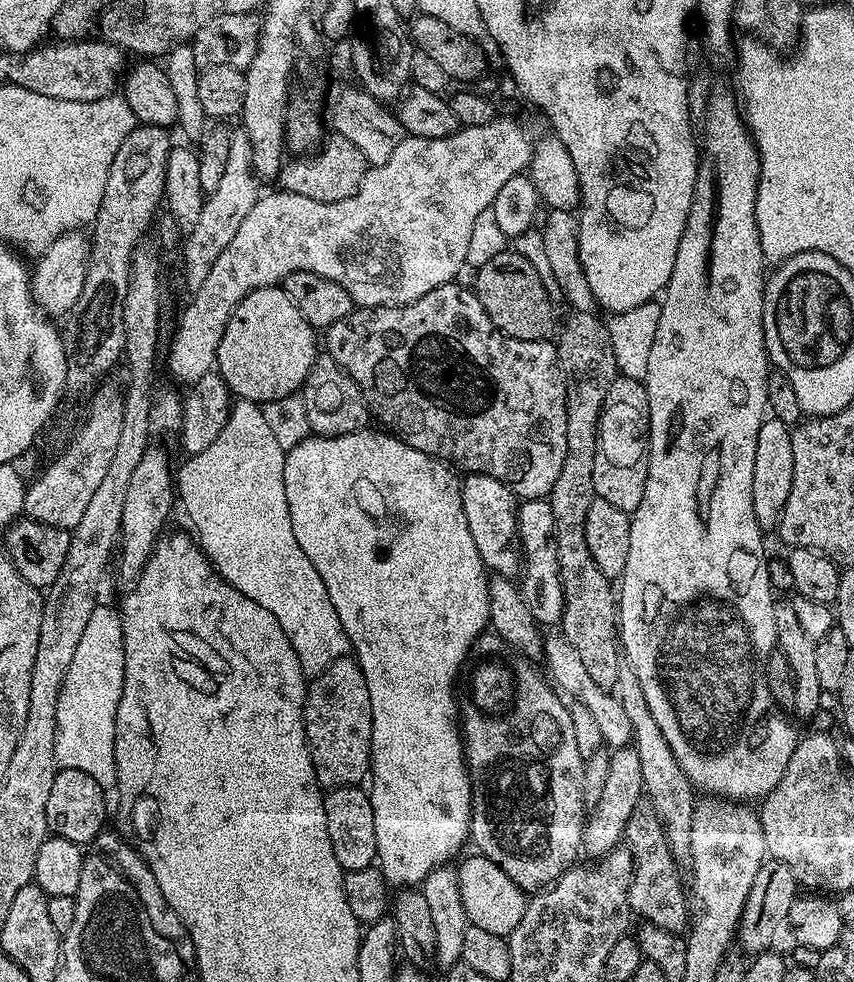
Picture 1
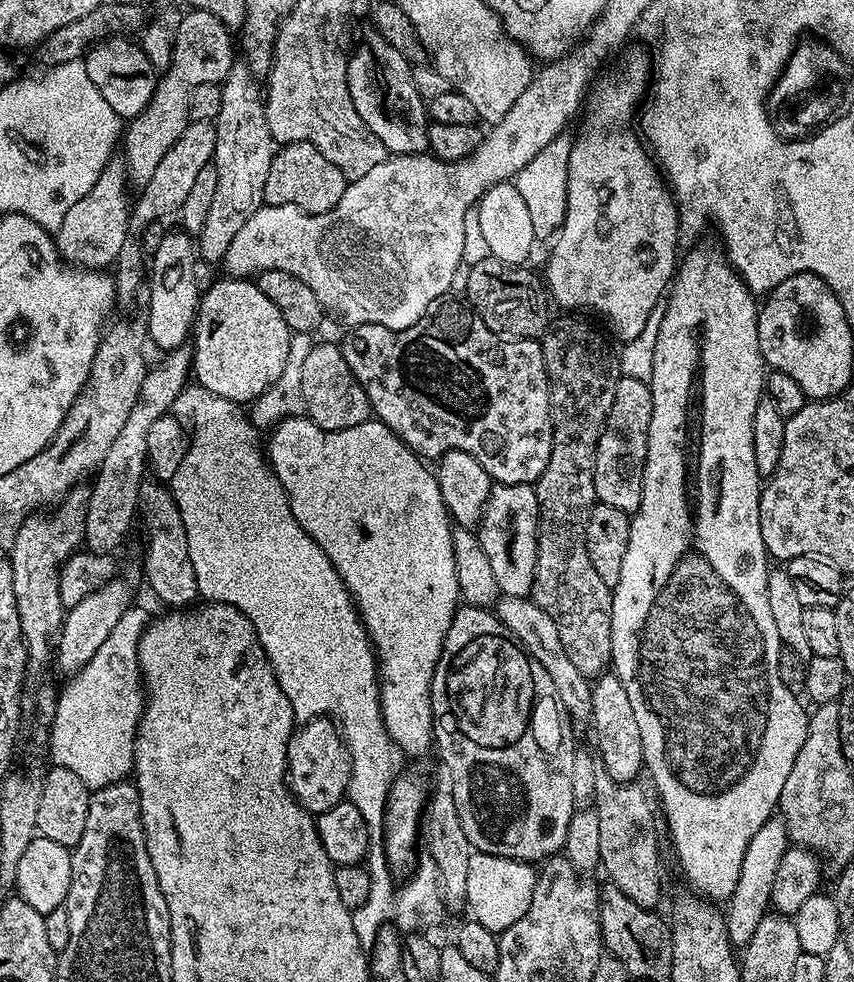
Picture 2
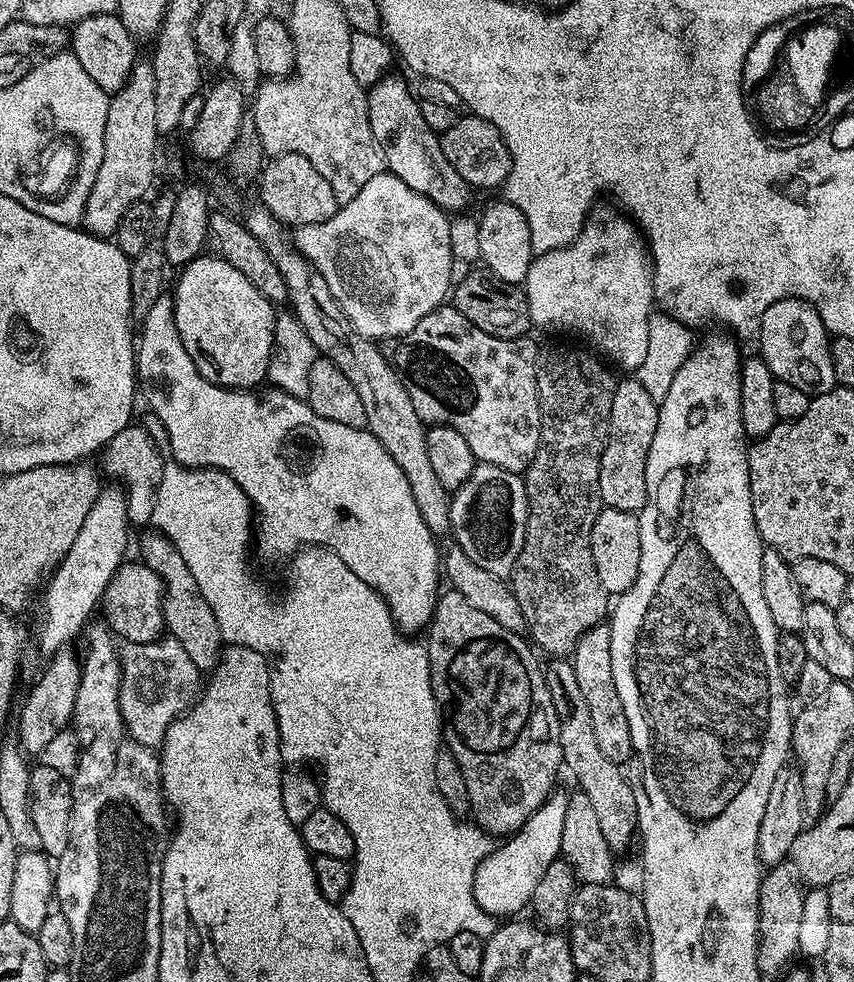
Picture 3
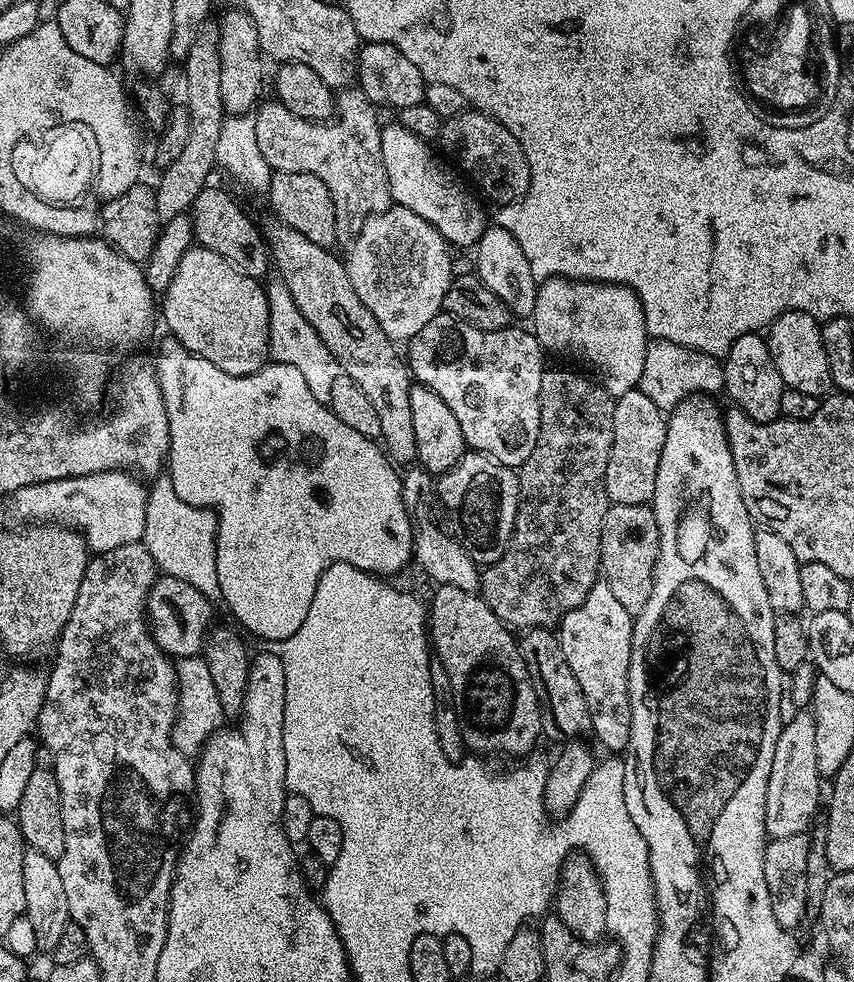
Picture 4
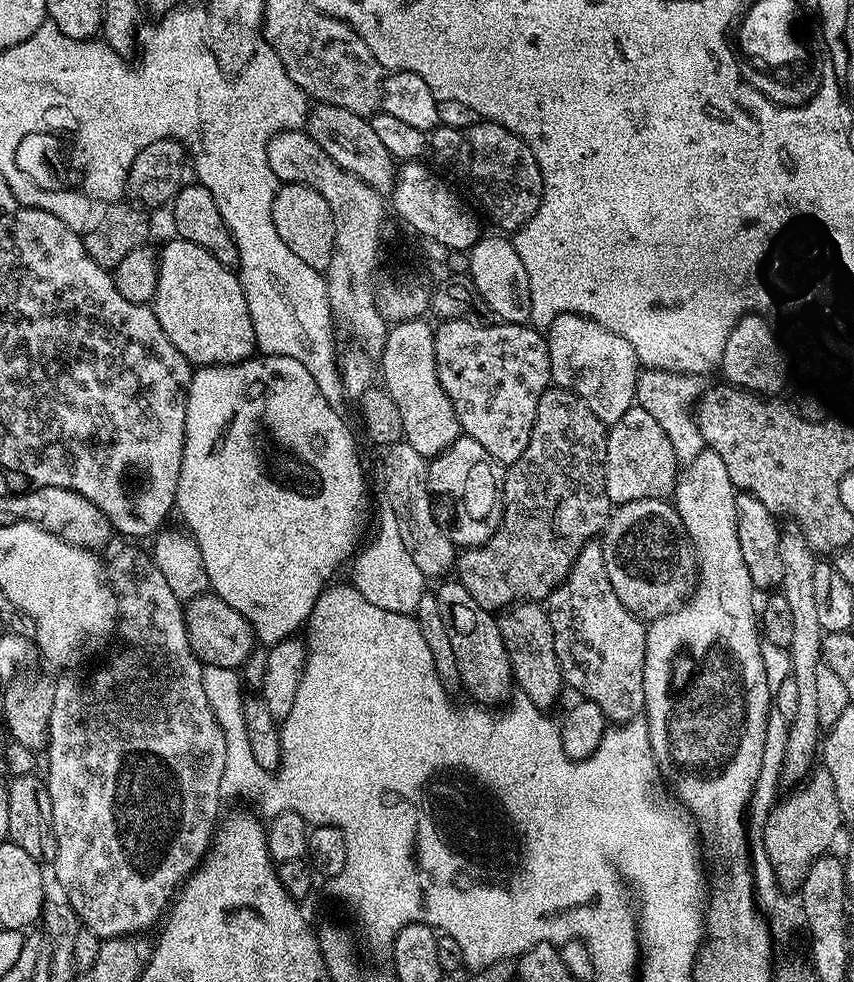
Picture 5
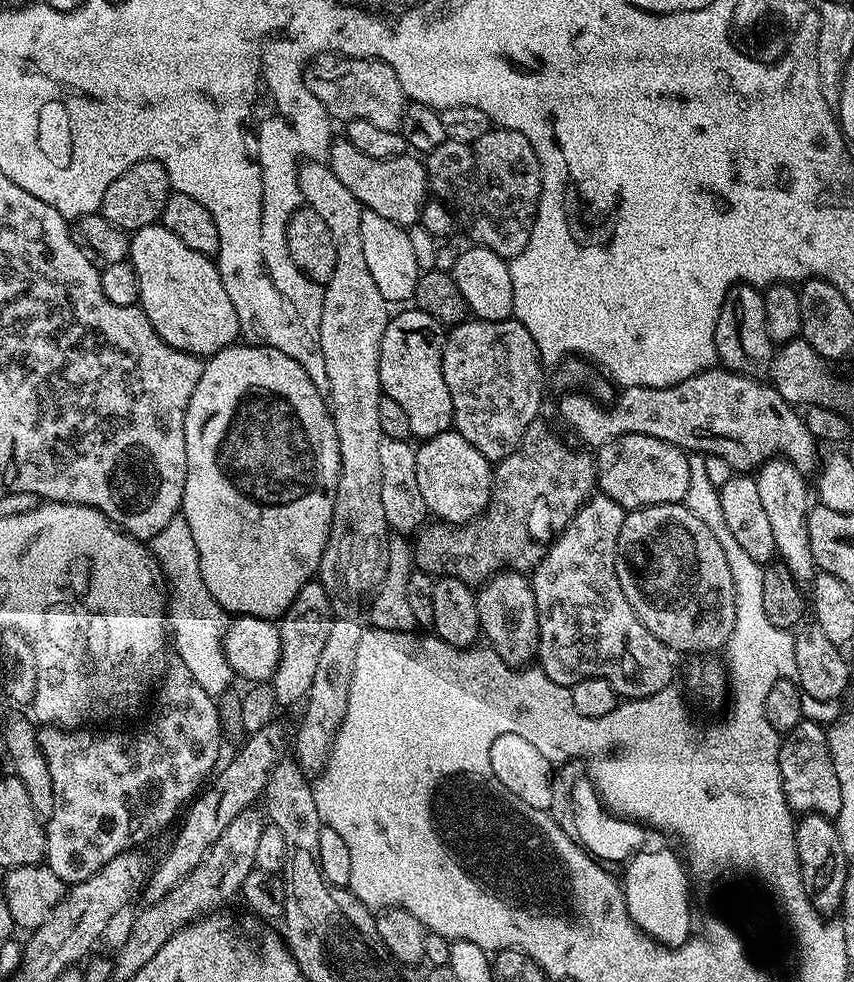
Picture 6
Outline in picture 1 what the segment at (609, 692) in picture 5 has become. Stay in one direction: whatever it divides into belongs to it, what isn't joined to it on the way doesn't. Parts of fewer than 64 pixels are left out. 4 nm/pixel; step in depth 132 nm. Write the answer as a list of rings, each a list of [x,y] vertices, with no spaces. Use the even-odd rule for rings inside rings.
[[[635,747],[615,749],[610,755],[610,767],[604,789],[598,797],[598,806],[591,808],[584,822],[583,851],[589,852],[594,856],[592,858],[601,858],[621,847],[626,822],[630,822],[630,814],[634,814],[634,806],[638,806],[643,796],[642,761],[638,759]]]

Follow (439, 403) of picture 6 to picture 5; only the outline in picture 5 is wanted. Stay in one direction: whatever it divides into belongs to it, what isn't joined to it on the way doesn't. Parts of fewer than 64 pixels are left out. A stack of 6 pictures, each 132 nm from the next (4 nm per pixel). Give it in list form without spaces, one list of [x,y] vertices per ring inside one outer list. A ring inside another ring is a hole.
[[[424,318],[407,320],[389,327],[378,372],[382,377],[383,388],[390,398],[394,398],[398,414],[402,414],[403,443],[414,446],[414,450],[418,450],[418,454],[425,458],[431,458],[442,455],[462,433],[458,414],[454,414],[454,406],[446,390],[442,390],[442,382],[438,382],[434,358],[436,334],[433,325],[428,325],[426,321]]]

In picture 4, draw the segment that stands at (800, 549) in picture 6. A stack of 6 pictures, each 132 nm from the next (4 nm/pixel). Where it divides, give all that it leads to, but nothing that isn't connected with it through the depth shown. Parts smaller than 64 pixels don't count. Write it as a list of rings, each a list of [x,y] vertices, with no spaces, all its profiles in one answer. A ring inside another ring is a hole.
[[[800,710],[795,713],[796,717],[792,721],[785,723],[781,727],[778,734],[778,746],[774,746],[774,766],[770,766],[770,782],[766,786],[766,833],[771,839],[777,840],[778,838],[790,838],[794,834],[799,832],[807,833],[810,825],[813,823],[813,816],[819,813],[822,808],[822,800],[820,804],[820,783],[822,783],[822,777],[818,770],[818,753],[815,752],[815,735],[814,735],[814,722],[816,721],[812,716],[811,711]]]

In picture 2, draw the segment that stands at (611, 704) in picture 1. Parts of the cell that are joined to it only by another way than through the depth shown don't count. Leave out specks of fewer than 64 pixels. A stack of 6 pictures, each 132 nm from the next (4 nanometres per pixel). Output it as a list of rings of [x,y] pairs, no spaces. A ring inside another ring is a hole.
[[[501,595],[494,605],[498,619],[518,638],[522,647],[538,662],[542,662],[542,670],[550,674],[550,682],[554,682],[554,690],[558,690],[558,698],[562,698],[562,706],[568,711],[573,721],[587,721],[592,714],[592,684],[589,677],[577,670],[574,662],[566,658],[566,646],[562,646],[562,638],[558,638],[558,626],[546,610],[542,610],[535,600],[528,596]]]

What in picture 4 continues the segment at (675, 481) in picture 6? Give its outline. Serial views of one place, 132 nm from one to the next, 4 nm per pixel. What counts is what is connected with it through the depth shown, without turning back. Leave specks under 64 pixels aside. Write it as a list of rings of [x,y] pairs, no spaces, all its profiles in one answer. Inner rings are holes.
[[[639,387],[632,388],[626,394],[615,397],[616,405],[614,406],[614,426],[612,427],[612,445],[610,446],[610,458],[606,462],[606,478],[604,485],[606,486],[606,494],[609,501],[613,504],[648,504],[654,494],[654,481],[658,479],[658,458],[662,458],[662,445],[666,442],[666,430],[668,422],[665,413],[658,407],[654,406],[654,402],[650,402],[650,398],[646,398],[646,394],[640,392]]]

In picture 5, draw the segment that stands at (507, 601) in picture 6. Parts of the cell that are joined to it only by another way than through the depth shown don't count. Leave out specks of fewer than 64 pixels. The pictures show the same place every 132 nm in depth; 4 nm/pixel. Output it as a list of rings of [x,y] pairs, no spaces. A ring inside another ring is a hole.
[[[536,602],[513,604],[499,613],[498,623],[519,691],[530,698],[534,706],[552,710],[560,691],[565,691],[566,685],[558,666],[558,654],[554,654],[554,630],[550,626],[547,611]]]

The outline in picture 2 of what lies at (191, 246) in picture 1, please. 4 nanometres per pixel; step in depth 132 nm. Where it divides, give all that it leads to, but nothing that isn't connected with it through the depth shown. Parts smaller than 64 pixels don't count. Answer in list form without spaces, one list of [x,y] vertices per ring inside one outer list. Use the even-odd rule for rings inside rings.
[[[233,63],[228,77],[220,84],[220,109],[214,123],[216,141],[212,163],[218,170],[218,190],[210,214],[206,214],[206,226],[198,234],[198,256],[201,261],[220,262],[230,242],[234,242],[234,234],[242,230],[246,218],[264,203],[266,174],[270,174],[270,162],[278,147],[266,122],[261,81],[247,63]]]

